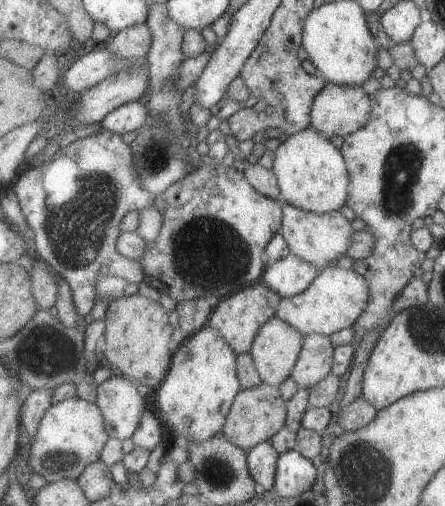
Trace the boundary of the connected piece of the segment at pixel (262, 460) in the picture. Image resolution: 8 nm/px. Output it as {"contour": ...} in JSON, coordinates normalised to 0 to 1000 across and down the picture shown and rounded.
{"contour":[[[613,872],[587,875],[560,893],[564,933],[598,968],[613,968],[620,960],[631,903]]]}

